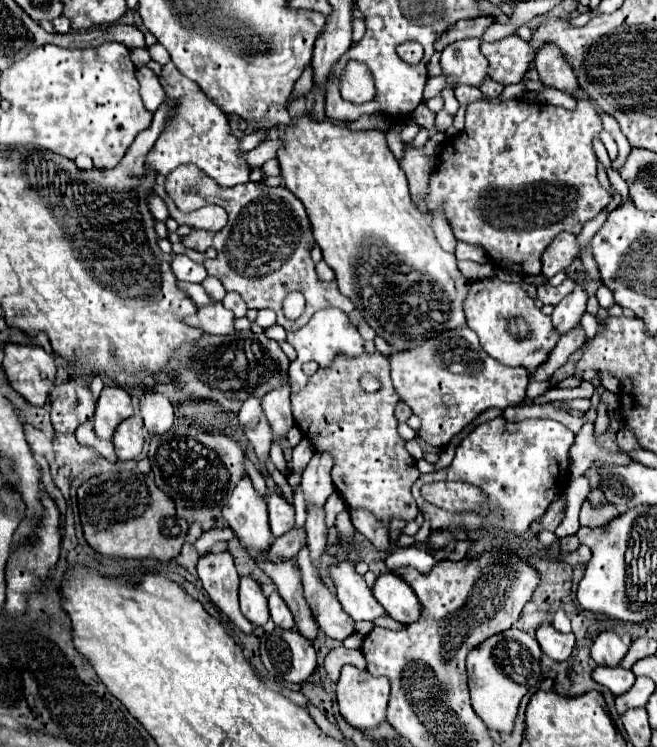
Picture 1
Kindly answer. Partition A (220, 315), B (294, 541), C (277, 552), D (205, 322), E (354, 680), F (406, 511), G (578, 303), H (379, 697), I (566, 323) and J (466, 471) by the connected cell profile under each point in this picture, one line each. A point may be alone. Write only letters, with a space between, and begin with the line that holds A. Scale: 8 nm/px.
A D
B C
E H
F
G I
J

